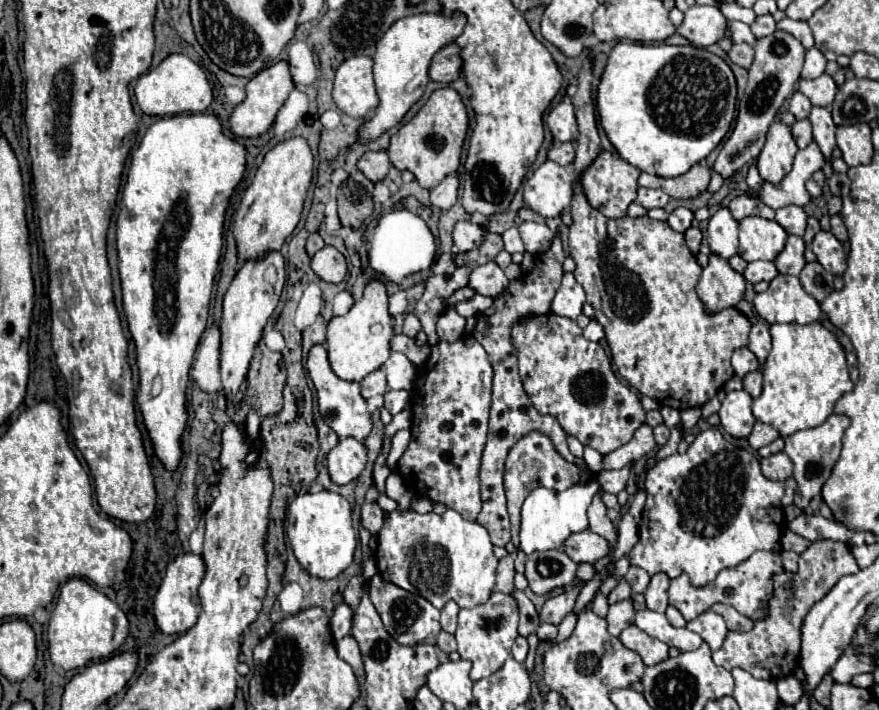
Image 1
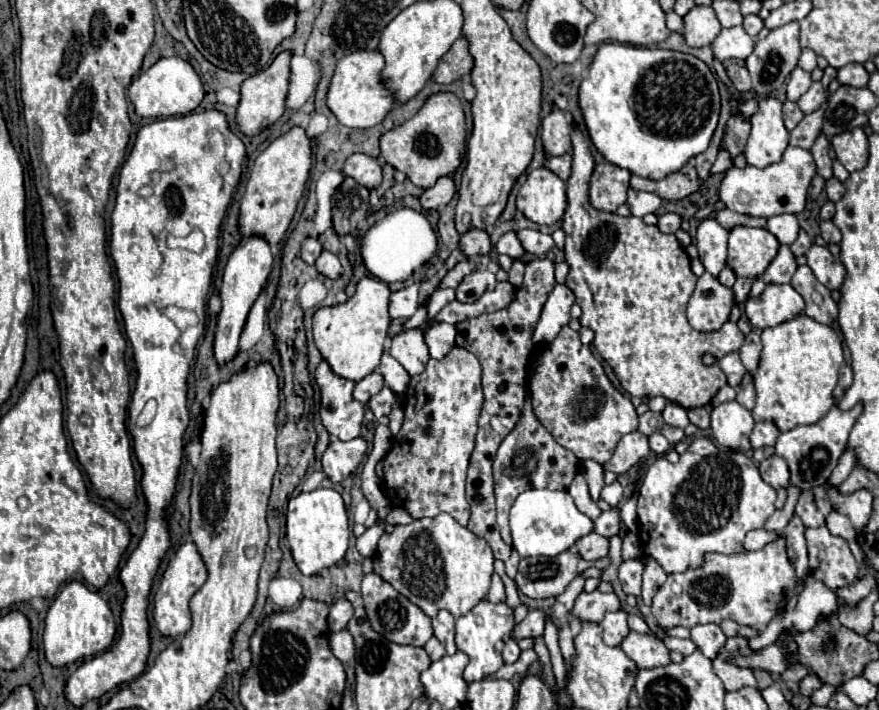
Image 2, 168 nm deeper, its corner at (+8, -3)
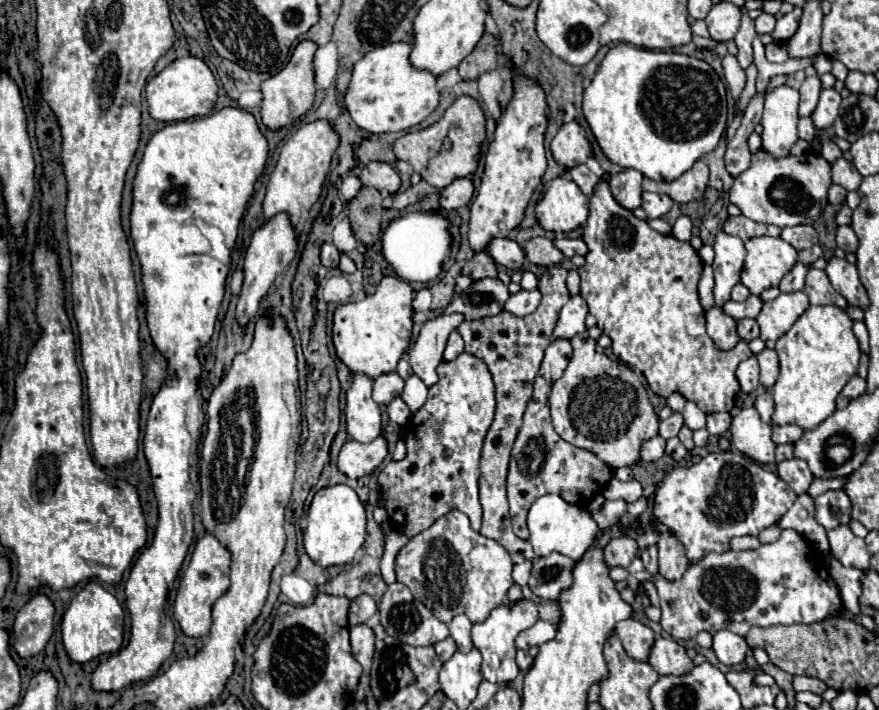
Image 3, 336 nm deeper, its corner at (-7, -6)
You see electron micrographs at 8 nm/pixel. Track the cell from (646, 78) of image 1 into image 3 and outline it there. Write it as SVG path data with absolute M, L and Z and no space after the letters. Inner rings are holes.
M616 44L608 50L592 84L584 90L582 108L608 160L622 168L640 170L652 180L676 180L688 172L696 160L718 146L728 118L726 86L708 62L686 54L646 50L632 44Z

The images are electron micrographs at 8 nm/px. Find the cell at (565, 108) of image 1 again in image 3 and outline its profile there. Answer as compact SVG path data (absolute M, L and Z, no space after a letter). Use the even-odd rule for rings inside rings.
M568 122L554 136L550 150L552 150L554 160L560 166L572 168L572 166L582 164L582 162L588 160L590 142L586 140L586 136L582 134L582 130L576 122Z

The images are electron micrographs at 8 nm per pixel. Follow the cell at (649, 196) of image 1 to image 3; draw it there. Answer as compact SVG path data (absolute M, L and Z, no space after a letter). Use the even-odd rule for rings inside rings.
M644 192L642 194L642 208L648 214L648 220L662 218L670 208L672 208L672 198L666 194L654 194L654 192Z

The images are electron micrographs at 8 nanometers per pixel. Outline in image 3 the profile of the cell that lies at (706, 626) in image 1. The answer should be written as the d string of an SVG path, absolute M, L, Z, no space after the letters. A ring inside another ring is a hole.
M720 630L714 634L712 648L722 664L736 666L736 664L744 662L744 654L748 650L748 644L742 636L736 636L734 632L728 632L728 630Z

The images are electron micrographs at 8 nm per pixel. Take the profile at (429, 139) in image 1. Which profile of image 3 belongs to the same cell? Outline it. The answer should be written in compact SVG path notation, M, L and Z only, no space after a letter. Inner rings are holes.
M460 96L446 108L444 116L438 122L424 130L400 136L392 148L396 158L412 164L414 172L418 172L428 184L436 188L446 188L448 184L452 184L452 180L470 176L476 170L480 158L480 144L484 142L484 138L486 128L482 108L474 98Z

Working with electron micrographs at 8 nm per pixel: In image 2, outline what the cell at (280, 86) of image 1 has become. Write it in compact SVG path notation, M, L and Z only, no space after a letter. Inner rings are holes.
M283 51L275 57L269 69L243 81L241 101L237 107L237 125L241 133L257 135L259 131L273 125L285 113L285 99L287 99L287 89L289 89L289 61L291 61L291 51Z

